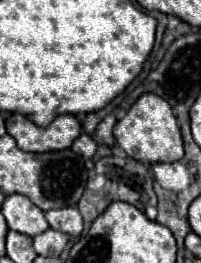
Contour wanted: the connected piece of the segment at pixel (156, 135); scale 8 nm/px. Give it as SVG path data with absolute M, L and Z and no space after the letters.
M143 94L113 128L117 144L137 162L177 162L183 158L183 138L171 106L157 94Z

